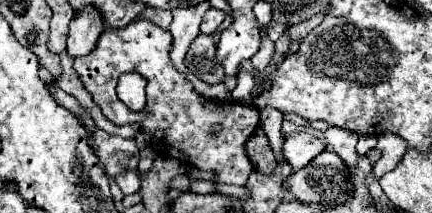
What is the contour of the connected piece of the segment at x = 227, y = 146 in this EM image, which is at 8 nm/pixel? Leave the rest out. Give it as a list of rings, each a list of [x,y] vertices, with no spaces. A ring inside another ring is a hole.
[[[147,19],[129,23],[123,29],[105,29],[97,47],[87,57],[75,59],[73,69],[111,123],[139,123],[141,131],[151,135],[149,143],[159,155],[169,155],[201,171],[211,171],[215,173],[215,183],[245,185],[253,173],[253,165],[245,153],[245,143],[259,125],[257,107],[237,101],[213,103],[203,95],[197,95],[189,79],[185,79],[185,75],[181,75],[169,59],[171,41],[173,35],[169,35],[169,31]],[[129,71],[135,71],[147,79],[147,105],[137,113],[131,111],[115,93],[119,75]],[[213,125],[223,127],[219,135],[209,133]]]

